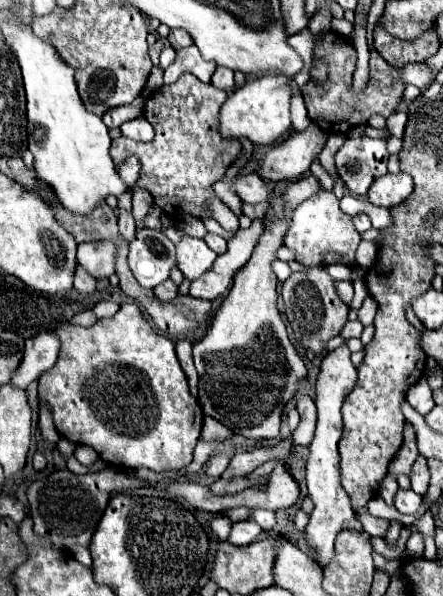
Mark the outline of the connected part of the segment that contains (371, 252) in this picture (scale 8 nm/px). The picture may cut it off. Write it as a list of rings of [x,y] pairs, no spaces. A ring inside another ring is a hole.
[[[362,240],[356,251],[358,266],[369,269],[377,257],[377,247],[374,242]]]

